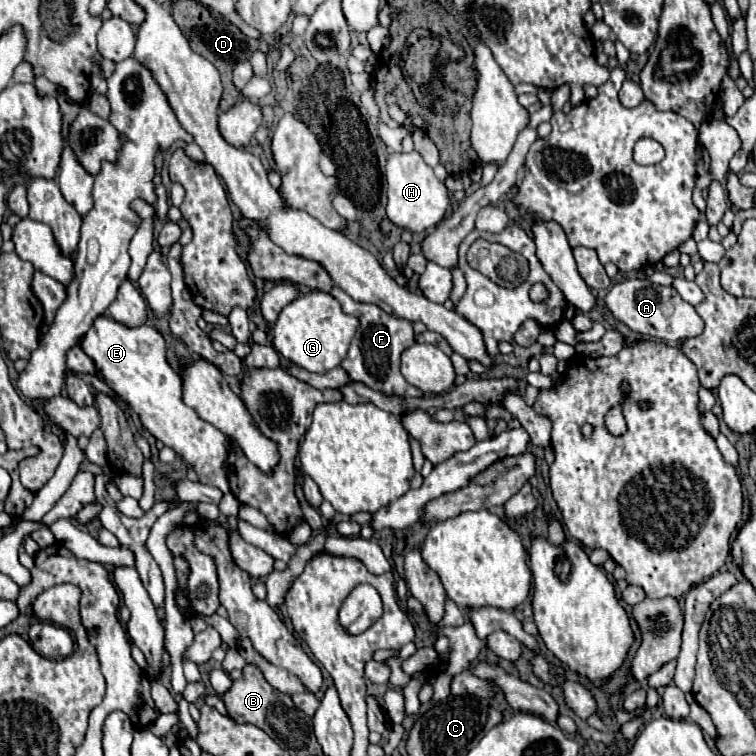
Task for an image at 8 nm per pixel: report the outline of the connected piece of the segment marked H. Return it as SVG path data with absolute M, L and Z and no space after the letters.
M417 152L411 154L391 154L387 160L387 216L389 220L409 232L421 234L431 232L437 228L437 224L445 218L445 212L449 208L449 190L441 180L435 178L433 168L423 162L423 158Z

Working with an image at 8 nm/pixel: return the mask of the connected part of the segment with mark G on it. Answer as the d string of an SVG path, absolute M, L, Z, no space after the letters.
M309 290L307 294L297 296L281 310L273 328L273 346L279 354L295 362L297 366L309 372L323 374L341 364L357 326L359 320L351 314L345 314L339 302L329 292Z

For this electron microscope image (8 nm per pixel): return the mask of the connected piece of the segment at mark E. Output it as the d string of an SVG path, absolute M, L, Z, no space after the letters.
M107 314L95 318L79 348L95 362L97 376L131 406L143 424L157 440L171 446L185 462L195 466L199 482L219 488L229 494L223 464L227 458L227 440L221 430L199 418L199 414L181 400L181 376L165 358L165 340L153 326L127 328Z

